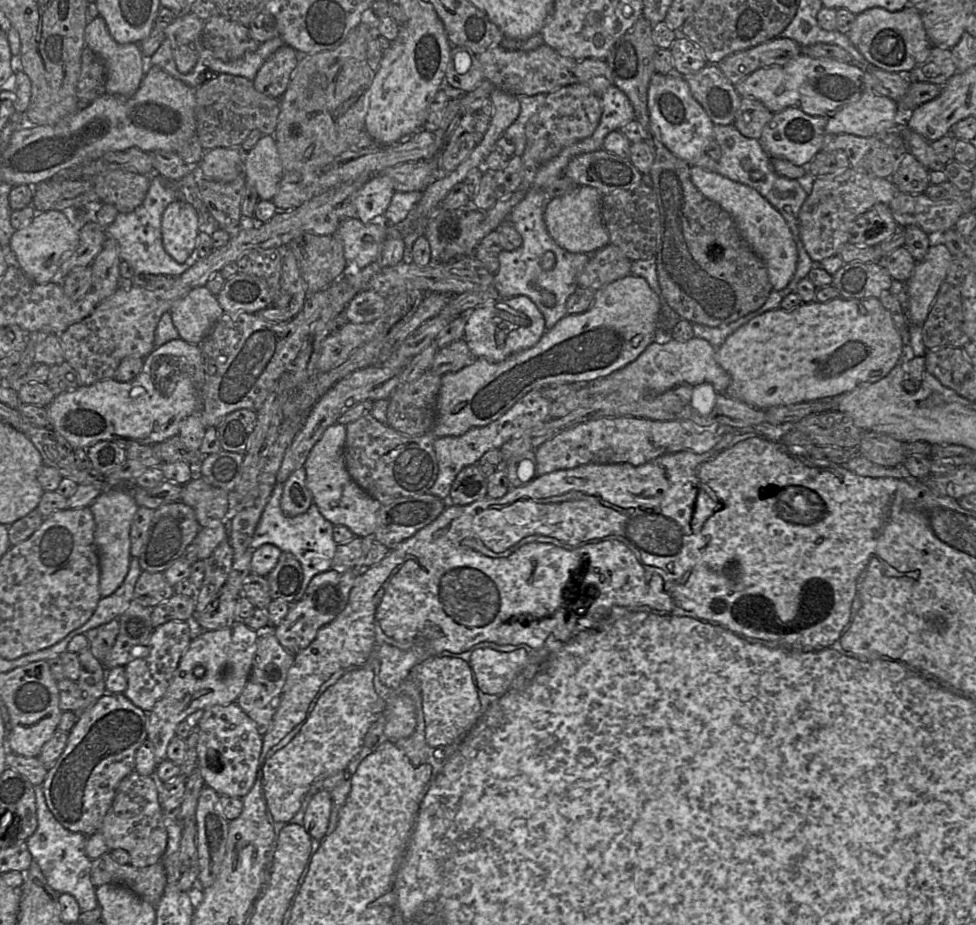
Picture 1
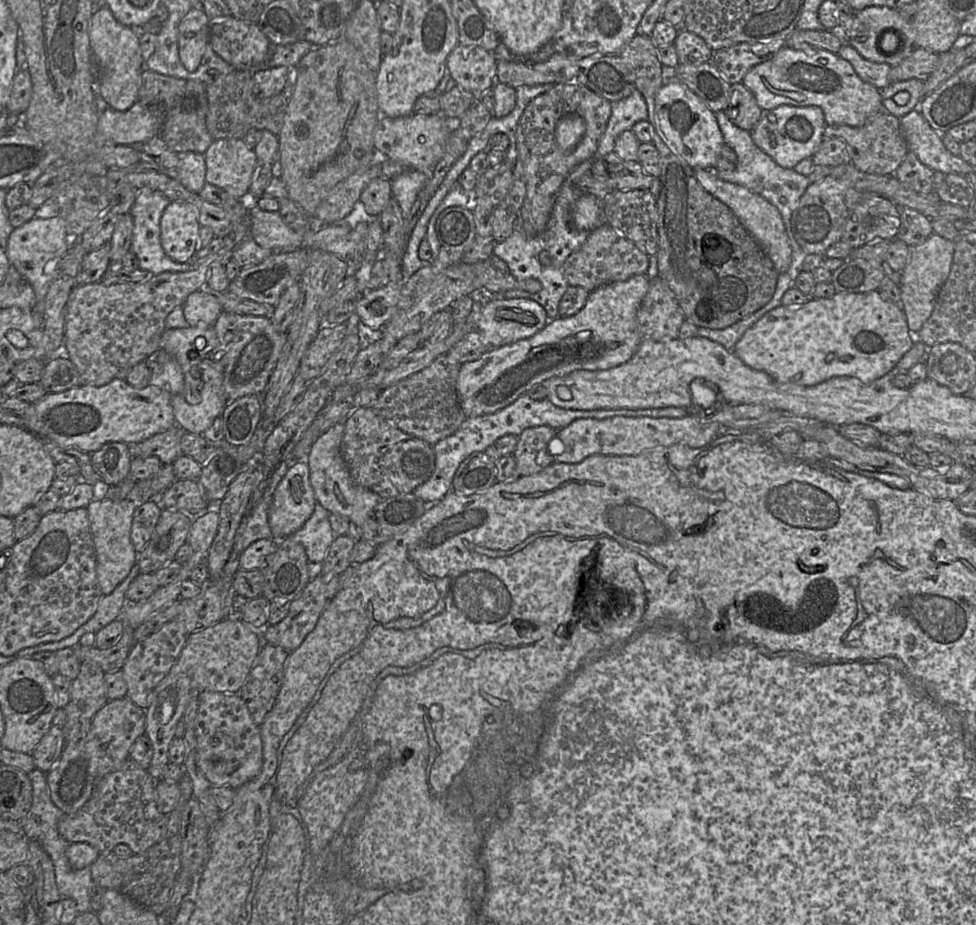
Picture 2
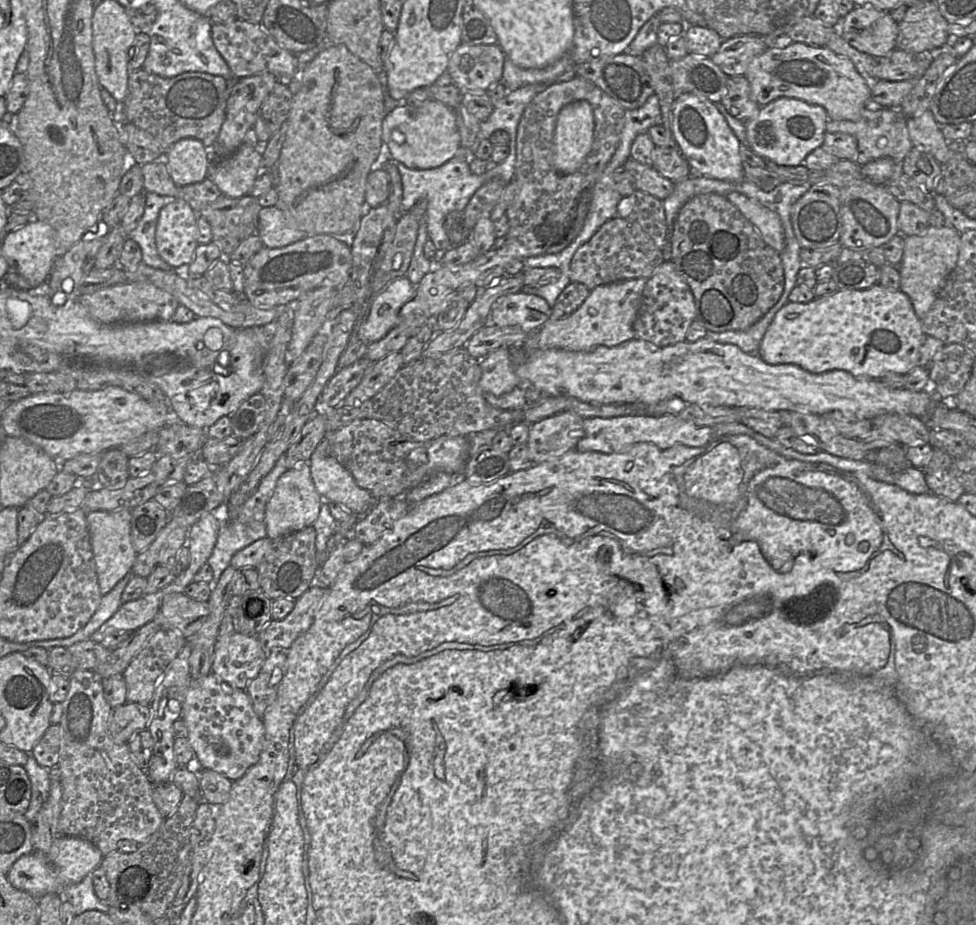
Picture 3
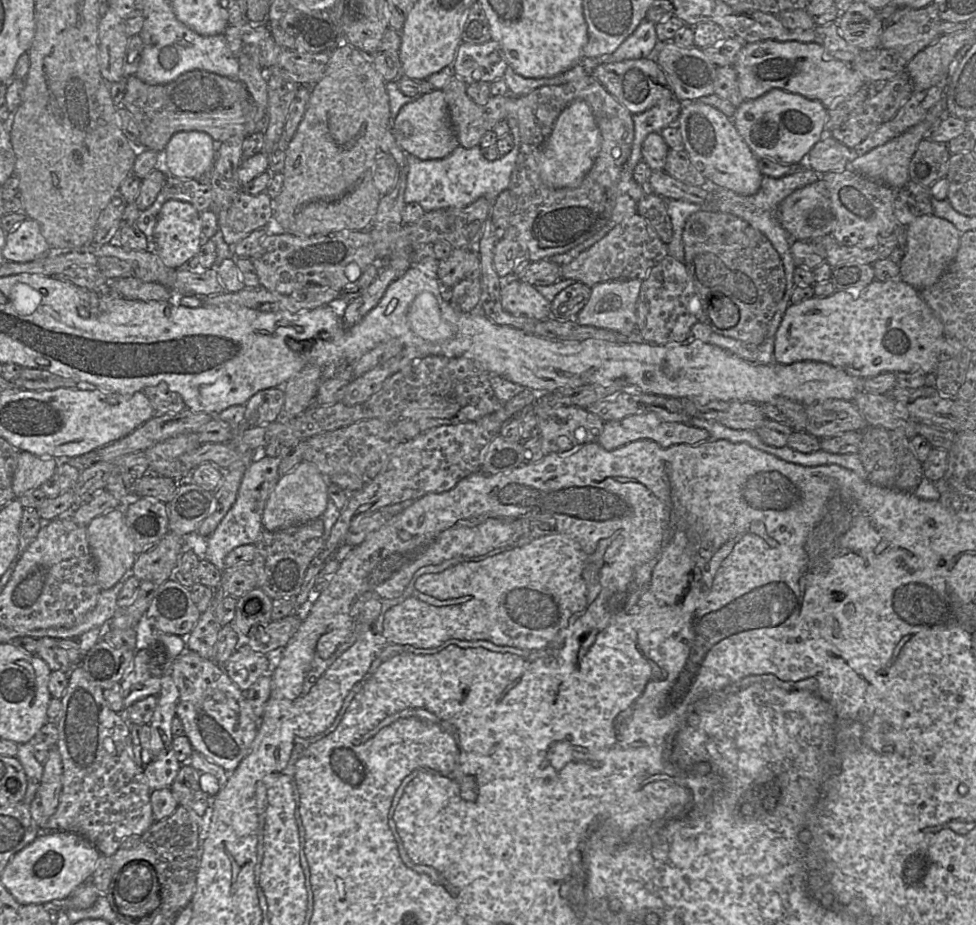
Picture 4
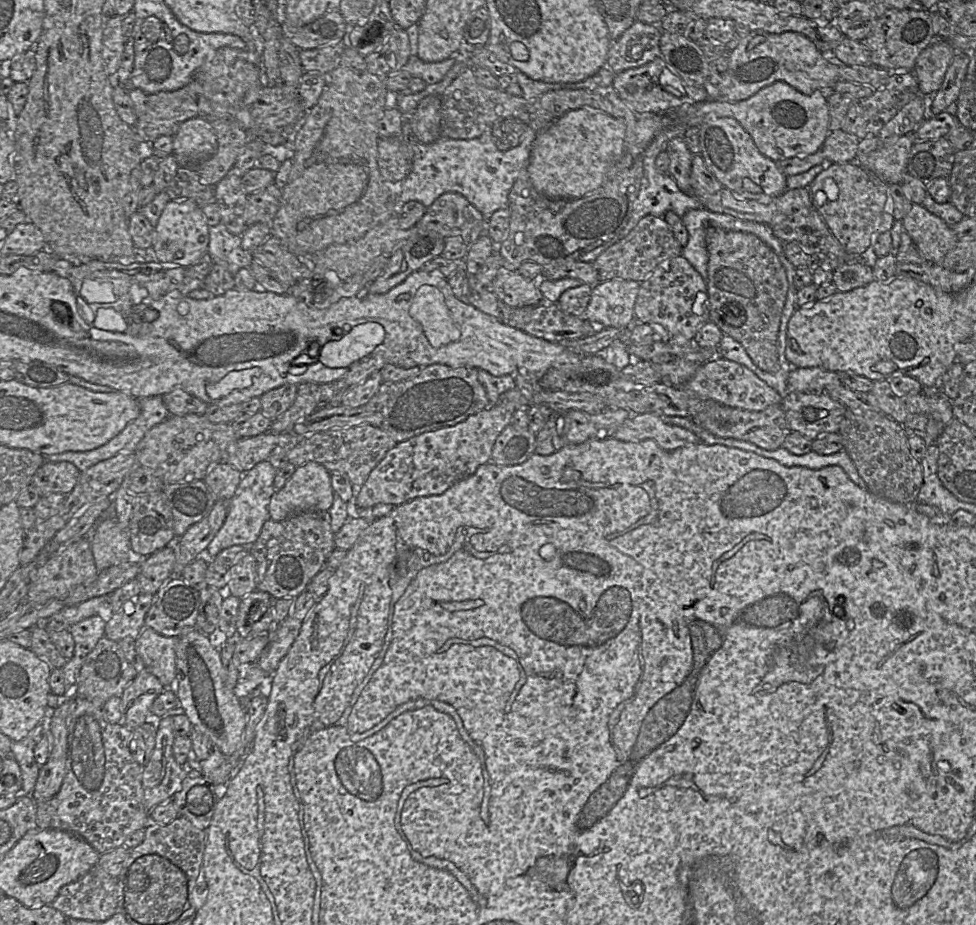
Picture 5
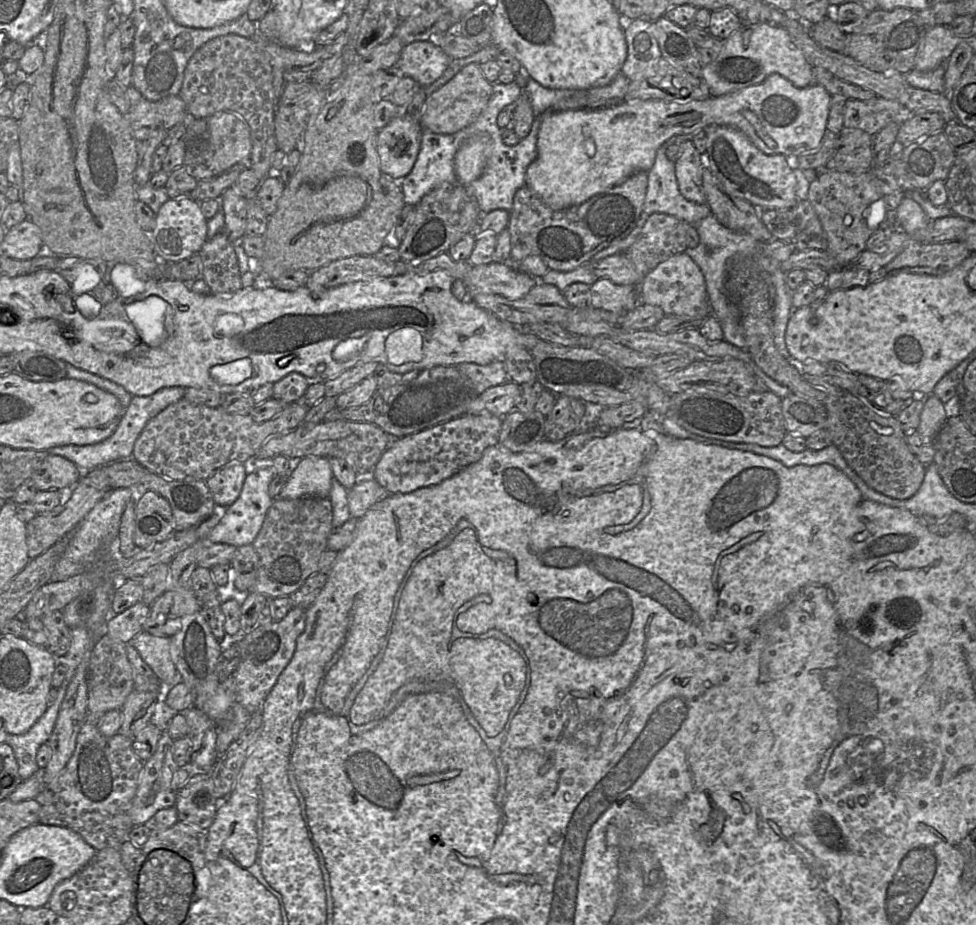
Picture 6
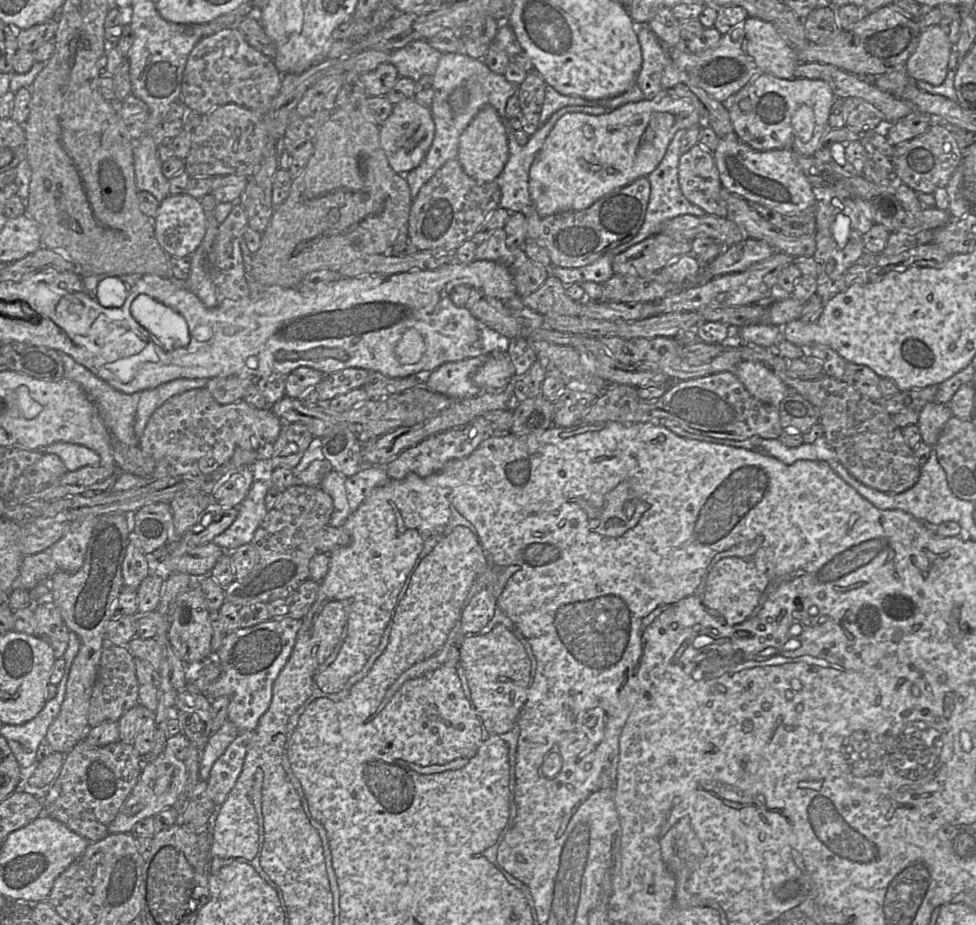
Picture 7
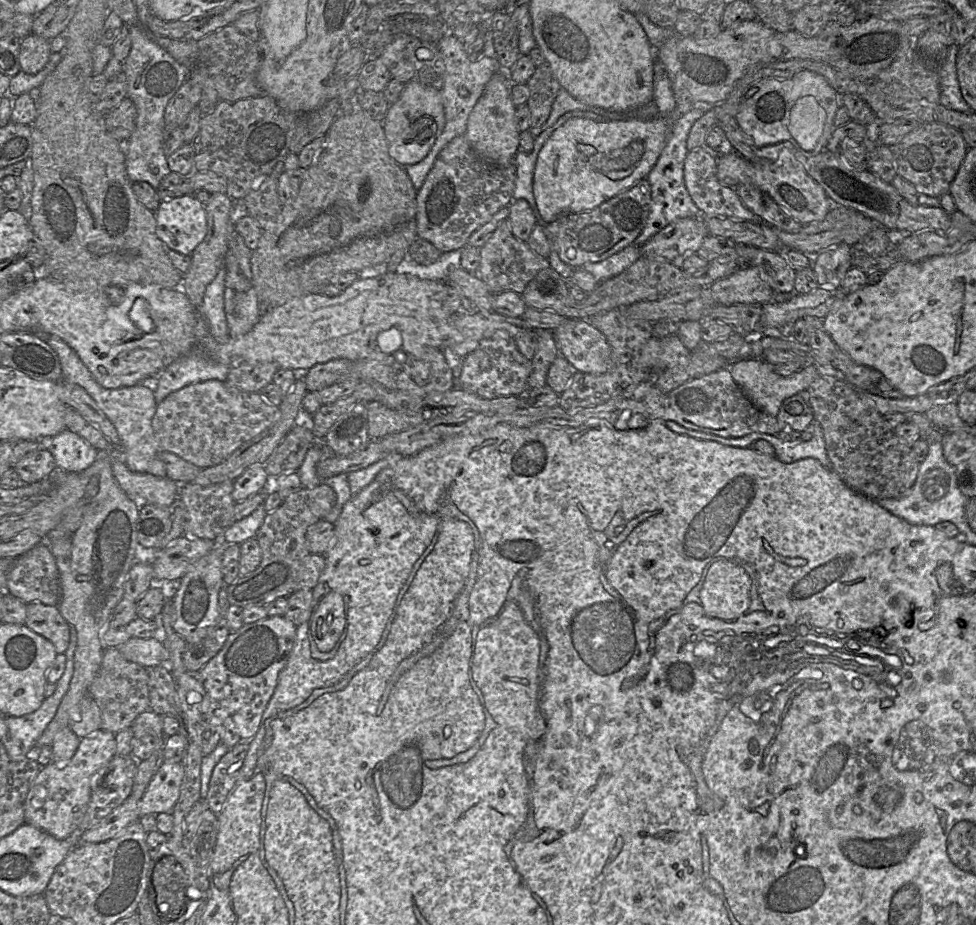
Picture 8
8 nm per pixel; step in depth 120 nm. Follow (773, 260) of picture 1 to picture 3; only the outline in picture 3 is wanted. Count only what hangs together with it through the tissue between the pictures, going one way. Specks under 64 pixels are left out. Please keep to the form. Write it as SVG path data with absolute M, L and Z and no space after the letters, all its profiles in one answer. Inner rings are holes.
M730 192L726 198L754 225L770 247L779 253L784 249L784 228L776 212L739 192Z

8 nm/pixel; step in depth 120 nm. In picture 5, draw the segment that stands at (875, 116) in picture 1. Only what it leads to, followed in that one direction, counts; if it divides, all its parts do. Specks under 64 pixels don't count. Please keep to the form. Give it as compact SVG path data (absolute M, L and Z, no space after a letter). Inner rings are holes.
M758 30L741 38L737 46L730 52L728 69L723 80L717 86L720 95L717 101L736 103L746 100L777 81L783 81L804 95L811 95L816 90L832 91L833 86L839 80L839 66L825 59L816 46L806 37L793 32L781 34L769 34Z

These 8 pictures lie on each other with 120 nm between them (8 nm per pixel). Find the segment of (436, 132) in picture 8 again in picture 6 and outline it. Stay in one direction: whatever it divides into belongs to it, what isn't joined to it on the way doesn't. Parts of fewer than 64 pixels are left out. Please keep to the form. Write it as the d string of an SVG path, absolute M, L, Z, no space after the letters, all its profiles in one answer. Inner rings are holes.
M408 115L393 118L378 131L377 151L381 170L398 181L408 175L417 159L423 127Z

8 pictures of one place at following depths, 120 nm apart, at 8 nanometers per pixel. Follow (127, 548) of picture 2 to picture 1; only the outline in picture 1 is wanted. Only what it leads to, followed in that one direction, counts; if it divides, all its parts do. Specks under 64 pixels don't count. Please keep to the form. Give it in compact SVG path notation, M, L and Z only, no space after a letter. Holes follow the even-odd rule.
M108 490L89 506L96 524L94 538L99 557L99 592L102 598L113 594L123 583L132 558L130 554L130 529L138 505L135 499L122 490Z

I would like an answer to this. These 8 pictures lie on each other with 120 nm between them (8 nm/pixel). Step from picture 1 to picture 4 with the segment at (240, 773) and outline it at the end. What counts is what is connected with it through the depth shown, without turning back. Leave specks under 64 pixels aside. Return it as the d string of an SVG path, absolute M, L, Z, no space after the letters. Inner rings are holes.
M188 649L171 660L169 672L179 690L176 716L181 719L185 735L189 738L194 751L200 752L210 761L232 773L252 749L260 722L249 705L245 693L230 679L221 665Z

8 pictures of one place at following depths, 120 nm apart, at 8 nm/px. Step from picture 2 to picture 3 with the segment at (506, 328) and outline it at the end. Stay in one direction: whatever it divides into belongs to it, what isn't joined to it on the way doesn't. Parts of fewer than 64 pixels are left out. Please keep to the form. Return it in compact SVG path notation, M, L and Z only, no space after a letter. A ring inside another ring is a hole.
M522 291L498 298L491 307L489 323L499 327L519 326L528 334L550 320L552 309L545 299Z

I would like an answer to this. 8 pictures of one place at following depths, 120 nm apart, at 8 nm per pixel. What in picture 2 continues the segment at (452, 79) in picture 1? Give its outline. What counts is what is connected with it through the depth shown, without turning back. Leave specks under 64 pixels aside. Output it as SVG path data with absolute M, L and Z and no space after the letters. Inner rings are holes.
M458 44L446 61L447 72L456 86L475 97L491 91L497 82L497 60L491 53L478 46Z

